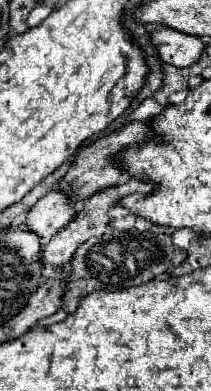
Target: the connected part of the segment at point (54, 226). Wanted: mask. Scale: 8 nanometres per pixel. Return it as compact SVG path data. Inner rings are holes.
M52 190L30 208L24 226L26 230L38 234L42 242L48 242L74 218L74 214L76 204L70 202L70 198L66 198L60 190Z

